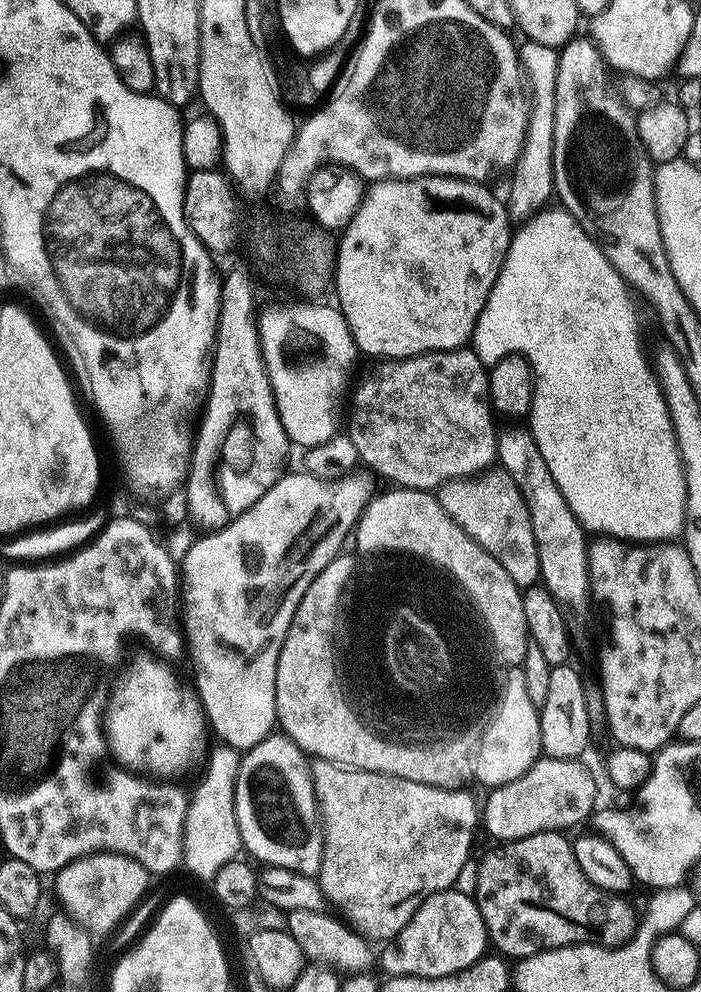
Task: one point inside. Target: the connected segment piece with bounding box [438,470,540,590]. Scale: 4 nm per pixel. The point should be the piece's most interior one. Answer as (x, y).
(489, 508)

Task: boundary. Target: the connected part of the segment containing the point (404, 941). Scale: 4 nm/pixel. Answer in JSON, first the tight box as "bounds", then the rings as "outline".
{"bounds":[378,891,490,976],"outline":[[[456,891],[436,892],[426,898],[390,946],[385,947],[388,949],[381,956],[379,953],[378,964],[380,960],[388,976],[457,976],[486,955],[490,941],[476,901],[469,893],[467,896]]]}

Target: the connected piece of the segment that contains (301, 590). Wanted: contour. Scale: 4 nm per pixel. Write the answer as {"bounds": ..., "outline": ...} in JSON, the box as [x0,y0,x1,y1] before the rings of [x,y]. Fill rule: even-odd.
{"bounds":[182,470,370,750],"outline":[[[307,470],[300,472],[289,471],[254,502],[254,506],[247,508],[240,516],[233,516],[232,521],[224,528],[217,528],[209,531],[206,536],[193,539],[192,545],[186,552],[182,561],[182,635],[186,641],[186,652],[192,655],[192,668],[196,671],[196,692],[200,695],[200,704],[204,707],[204,712],[208,715],[208,720],[212,723],[214,731],[220,735],[219,739],[237,750],[247,750],[258,742],[262,742],[277,727],[276,718],[276,667],[280,651],[284,645],[286,634],[290,630],[290,622],[306,594],[310,590],[310,582],[326,570],[328,563],[341,555],[344,539],[349,539],[350,533],[356,527],[356,521],[360,518],[360,513],[368,505],[370,491],[368,484],[362,477],[351,475],[348,479],[337,482],[325,482],[316,476],[312,476]]]}

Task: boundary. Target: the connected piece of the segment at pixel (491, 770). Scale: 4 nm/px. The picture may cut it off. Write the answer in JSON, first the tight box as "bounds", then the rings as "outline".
{"bounds":[475,670,541,790],"outline":[[[516,670],[509,671],[492,720],[482,734],[480,749],[476,751],[475,783],[485,784],[488,790],[506,786],[506,782],[522,778],[522,774],[526,774],[526,770],[530,770],[530,766],[534,766],[534,762],[541,756],[540,710],[537,701],[532,701],[527,678]]]}

